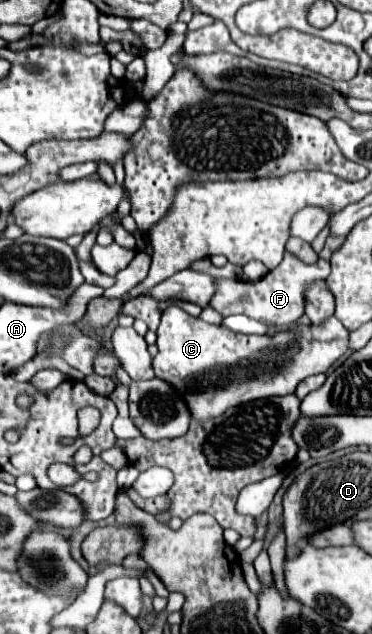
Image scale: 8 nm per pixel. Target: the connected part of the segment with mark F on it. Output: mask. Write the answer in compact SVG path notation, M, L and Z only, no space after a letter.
M285 251L281 265L275 267L273 271L269 271L263 279L259 279L255 283L249 283L243 279L223 279L223 277L213 279L215 293L209 301L209 307L215 309L223 317L243 313L243 315L257 319L271 327L293 325L305 313L303 291L305 291L307 283L311 283L315 279L325 279L329 275L329 271L331 271L331 267L329 267L329 261L325 261L325 259L317 259L317 263L309 265L309 263L303 263L299 257L295 257L293 253Z

